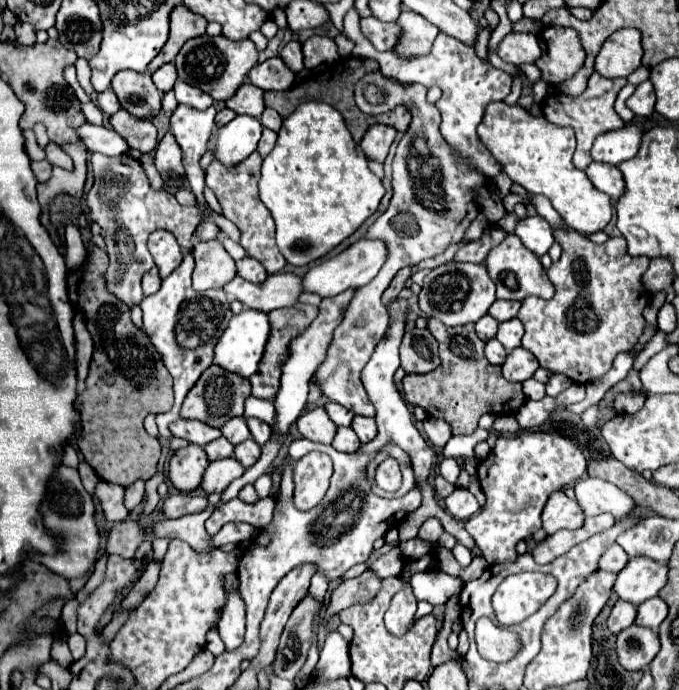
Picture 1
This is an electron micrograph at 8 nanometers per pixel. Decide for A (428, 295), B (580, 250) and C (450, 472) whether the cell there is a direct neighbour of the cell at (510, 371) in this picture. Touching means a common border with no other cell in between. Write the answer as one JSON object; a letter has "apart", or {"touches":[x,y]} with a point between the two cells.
{"A":"apart","B":{"touches":[532,353]},"C":"apart"}

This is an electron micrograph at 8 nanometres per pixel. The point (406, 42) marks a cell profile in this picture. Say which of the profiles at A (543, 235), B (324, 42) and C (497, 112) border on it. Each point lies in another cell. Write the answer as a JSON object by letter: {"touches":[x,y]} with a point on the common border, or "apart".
{"A":"apart","B":"apart","C":"apart"}

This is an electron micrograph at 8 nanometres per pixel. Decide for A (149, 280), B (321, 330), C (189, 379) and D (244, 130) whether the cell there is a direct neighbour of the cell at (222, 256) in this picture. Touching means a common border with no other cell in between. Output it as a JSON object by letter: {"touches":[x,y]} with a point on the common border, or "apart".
{"A":"apart","B":"apart","C":{"touches":[192,274]},"D":"apart"}

